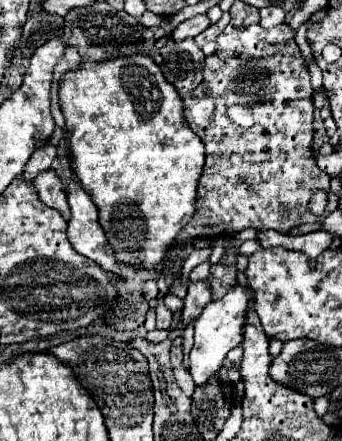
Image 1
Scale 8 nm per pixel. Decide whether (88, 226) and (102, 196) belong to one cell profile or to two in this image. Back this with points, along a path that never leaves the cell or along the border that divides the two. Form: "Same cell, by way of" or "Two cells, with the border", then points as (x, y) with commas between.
Two cells, with the border (76, 179), (97, 206), (99, 225), (103, 228), (107, 241), (113, 248), (116, 260), (119, 263), (131, 265), (135, 269), (155, 270)

